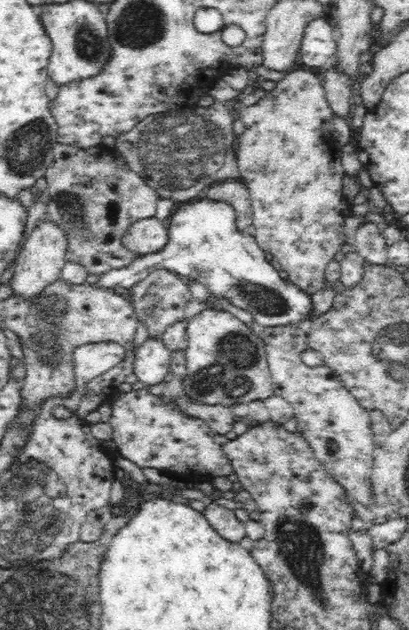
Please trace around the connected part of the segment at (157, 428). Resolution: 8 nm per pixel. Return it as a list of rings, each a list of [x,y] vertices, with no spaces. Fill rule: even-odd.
[[[132,389],[112,402],[112,439],[118,455],[135,462],[140,469],[200,471],[208,476],[227,476],[233,472],[231,462],[214,441],[215,433],[207,421],[184,413],[180,402],[152,394],[148,389]]]

